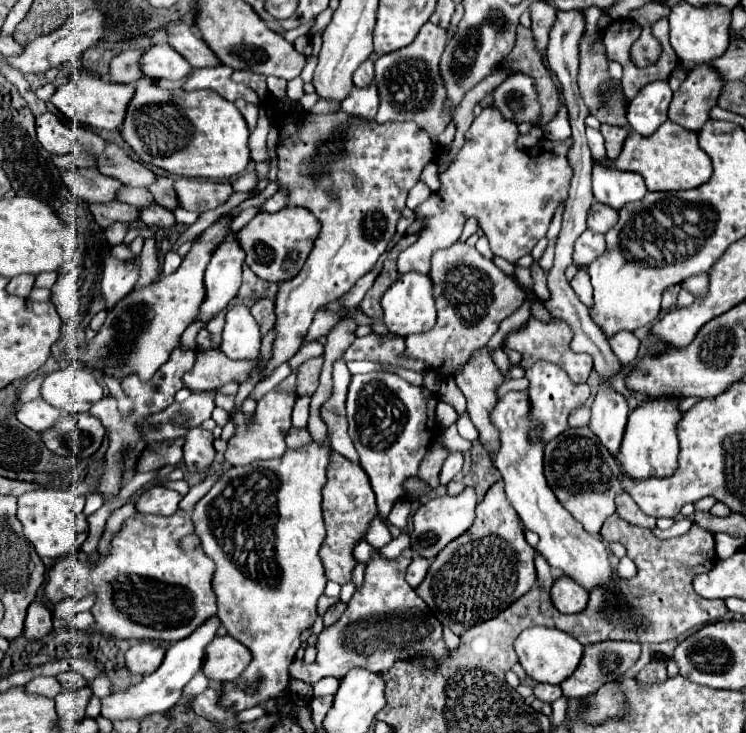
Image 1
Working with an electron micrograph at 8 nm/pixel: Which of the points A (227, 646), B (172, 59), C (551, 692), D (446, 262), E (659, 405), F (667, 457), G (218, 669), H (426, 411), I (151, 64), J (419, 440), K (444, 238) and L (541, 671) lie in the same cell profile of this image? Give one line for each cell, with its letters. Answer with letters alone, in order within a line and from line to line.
A G
B I
C
D
E F
H J
K
L

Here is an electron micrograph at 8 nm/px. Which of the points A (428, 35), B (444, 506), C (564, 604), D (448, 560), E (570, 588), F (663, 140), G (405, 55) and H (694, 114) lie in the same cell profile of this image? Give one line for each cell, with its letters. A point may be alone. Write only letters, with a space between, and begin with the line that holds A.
A G
B
C E
D
F
H

